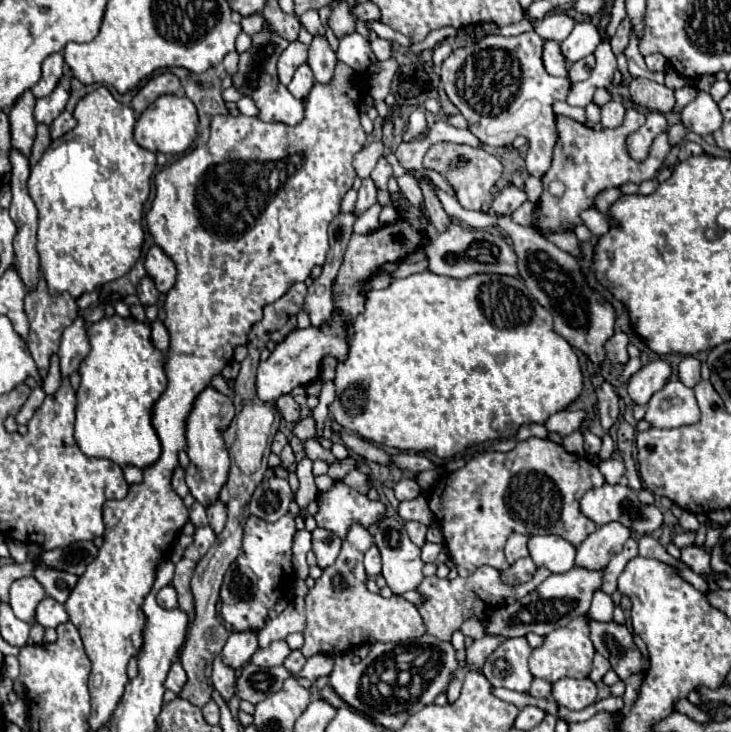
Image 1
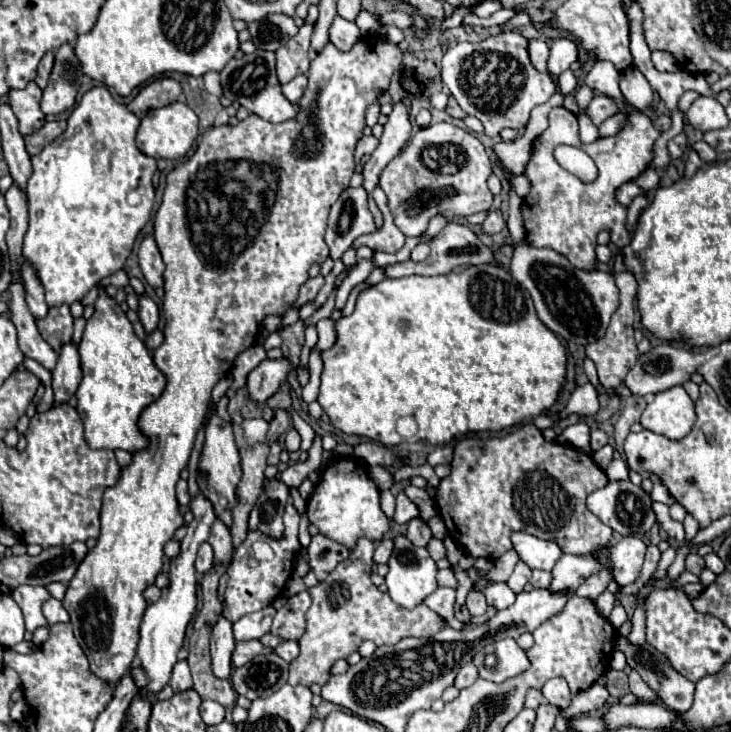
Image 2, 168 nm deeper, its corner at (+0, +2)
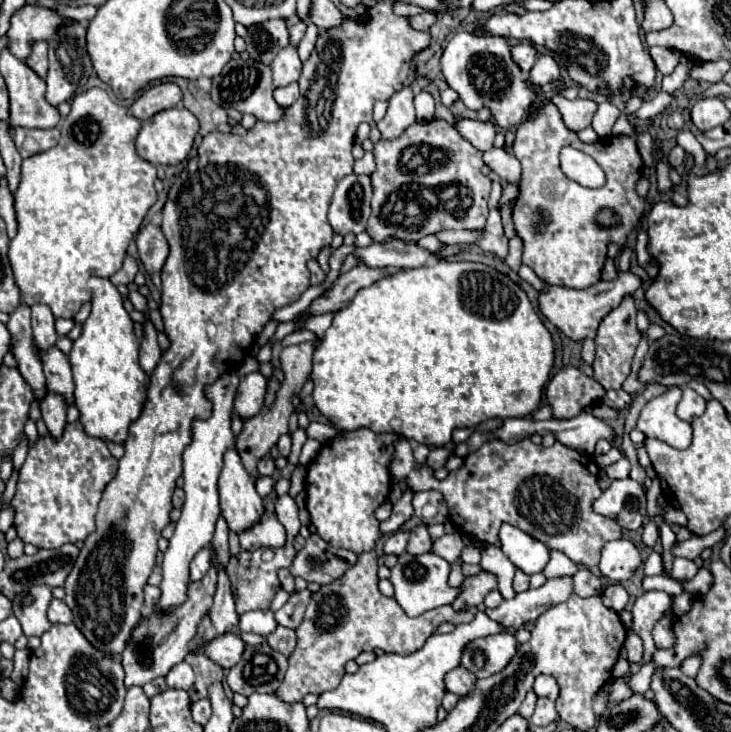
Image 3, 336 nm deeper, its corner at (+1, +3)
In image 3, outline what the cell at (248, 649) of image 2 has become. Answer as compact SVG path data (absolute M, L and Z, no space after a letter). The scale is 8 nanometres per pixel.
M228 633L228 635L214 637L208 643L204 653L214 663L220 663L224 669L230 669L230 667L234 667L242 659L244 649L246 649L246 643L240 639L240 635L238 633Z

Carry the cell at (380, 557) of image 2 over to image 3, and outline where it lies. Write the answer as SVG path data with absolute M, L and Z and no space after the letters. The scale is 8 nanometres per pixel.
M398 531L398 533L392 533L386 543L384 543L384 553L386 555L400 555L404 553L406 549L406 543L408 543L408 531Z

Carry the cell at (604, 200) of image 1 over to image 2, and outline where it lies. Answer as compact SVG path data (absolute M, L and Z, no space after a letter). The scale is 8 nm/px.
M627 182L627 184L623 184L623 186L617 190L617 200L619 200L623 206L629 206L631 200L633 200L637 194L641 194L641 188L639 188L635 182Z

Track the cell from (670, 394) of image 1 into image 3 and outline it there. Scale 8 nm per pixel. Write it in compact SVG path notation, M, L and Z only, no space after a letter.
M670 387L666 393L646 403L638 419L638 429L646 437L660 439L676 449L686 449L692 441L692 425L676 415L680 397L682 391L678 387Z

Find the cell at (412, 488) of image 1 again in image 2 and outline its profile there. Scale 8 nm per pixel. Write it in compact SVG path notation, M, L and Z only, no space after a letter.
M407 486L403 492L417 504L417 508L419 508L419 518L421 518L421 520L427 522L429 518L433 518L433 516L439 514L433 496L429 496L425 490L415 488L415 486Z

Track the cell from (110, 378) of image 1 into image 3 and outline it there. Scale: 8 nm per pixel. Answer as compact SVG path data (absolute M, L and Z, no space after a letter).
M92 277L88 287L94 293L92 313L68 355L76 383L74 405L80 411L86 435L122 445L128 437L128 425L142 413L148 395L146 373L138 363L140 341L134 335L130 315L122 307L118 289L102 277Z

